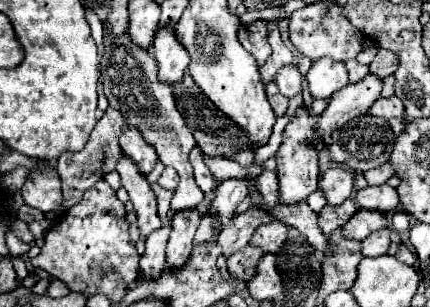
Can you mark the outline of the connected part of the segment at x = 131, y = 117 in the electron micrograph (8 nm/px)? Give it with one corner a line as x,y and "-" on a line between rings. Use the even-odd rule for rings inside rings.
122,34
118,38
104,38
104,46
106,52
102,60
102,80
104,80
104,94
110,106
122,112
128,126
140,130
142,138
146,138
146,142
154,146
158,160
164,166
172,166
178,172
180,184
172,198
172,210
198,208
204,198
204,192
196,186
192,166
188,162
188,152
192,150
192,146
196,146
196,142
182,114
178,112
170,86
156,80
158,74
156,60
152,58
150,52
134,46
128,34

